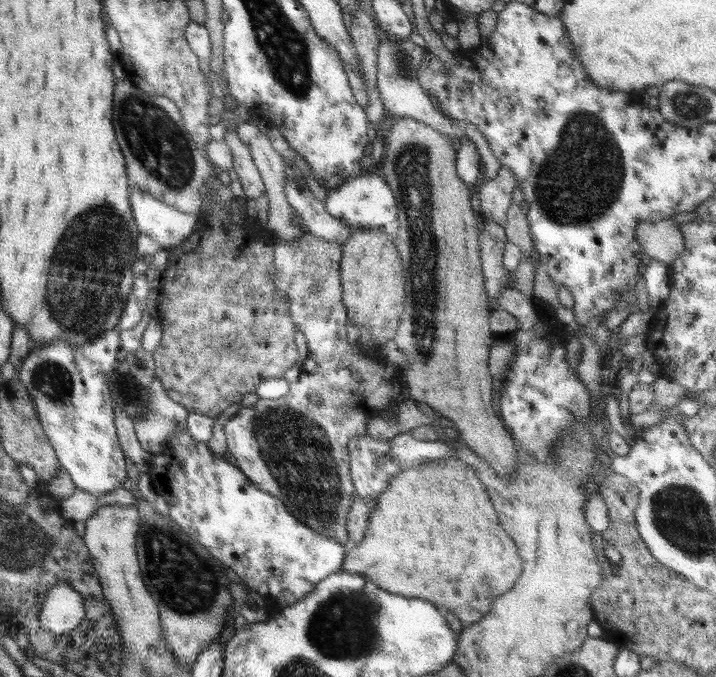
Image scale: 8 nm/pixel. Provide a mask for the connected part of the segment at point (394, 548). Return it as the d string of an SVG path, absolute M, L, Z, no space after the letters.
M457 456L403 469L389 480L388 487L377 500L377 506L369 517L368 531L356 548L347 552L342 571L366 575L380 588L402 596L428 596L426 600L436 606L452 610L462 620L463 629L482 620L489 613L494 598L510 590L522 574L523 562L518 556L518 548L498 524L496 510L486 494L486 485L476 475L476 469Z

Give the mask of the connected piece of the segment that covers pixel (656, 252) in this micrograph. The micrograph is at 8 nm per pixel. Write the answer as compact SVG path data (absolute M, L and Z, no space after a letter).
M671 217L636 224L634 239L640 243L642 252L655 261L670 264L684 252L684 236L681 227L678 227L678 223Z

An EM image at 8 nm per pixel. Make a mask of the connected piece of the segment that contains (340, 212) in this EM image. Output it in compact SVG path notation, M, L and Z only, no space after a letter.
M375 173L365 176L360 174L346 180L343 185L328 192L324 202L324 208L330 216L342 220L351 227L386 227L397 220L397 206L394 192L386 177Z

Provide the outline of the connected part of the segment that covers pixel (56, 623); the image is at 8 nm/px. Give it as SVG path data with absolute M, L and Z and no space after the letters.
M58 581L46 591L39 624L53 637L74 631L85 615L84 597L68 581Z

